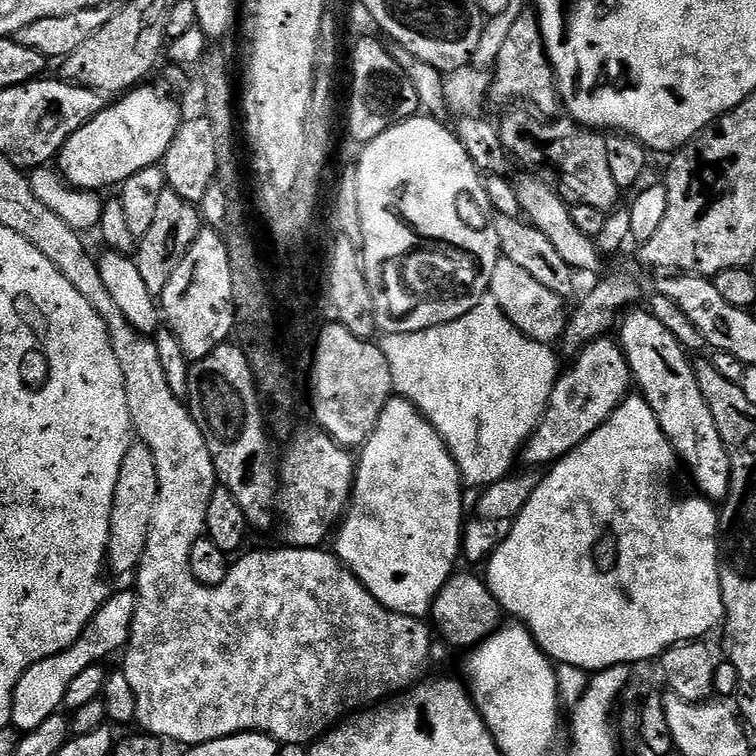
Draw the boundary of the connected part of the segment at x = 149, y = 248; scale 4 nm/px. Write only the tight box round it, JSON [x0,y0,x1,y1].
[134,190,202,298]

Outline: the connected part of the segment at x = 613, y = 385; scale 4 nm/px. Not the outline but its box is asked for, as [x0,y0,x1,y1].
[522,339,633,466]

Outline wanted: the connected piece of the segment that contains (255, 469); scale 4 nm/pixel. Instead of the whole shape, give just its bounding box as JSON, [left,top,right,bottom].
[186,342,357,548]

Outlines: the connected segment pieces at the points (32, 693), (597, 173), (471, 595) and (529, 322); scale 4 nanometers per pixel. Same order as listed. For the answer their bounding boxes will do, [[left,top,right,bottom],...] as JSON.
[[11,591,136,734],[498,106,622,213],[430,571,502,650],[487,258,566,346]]

